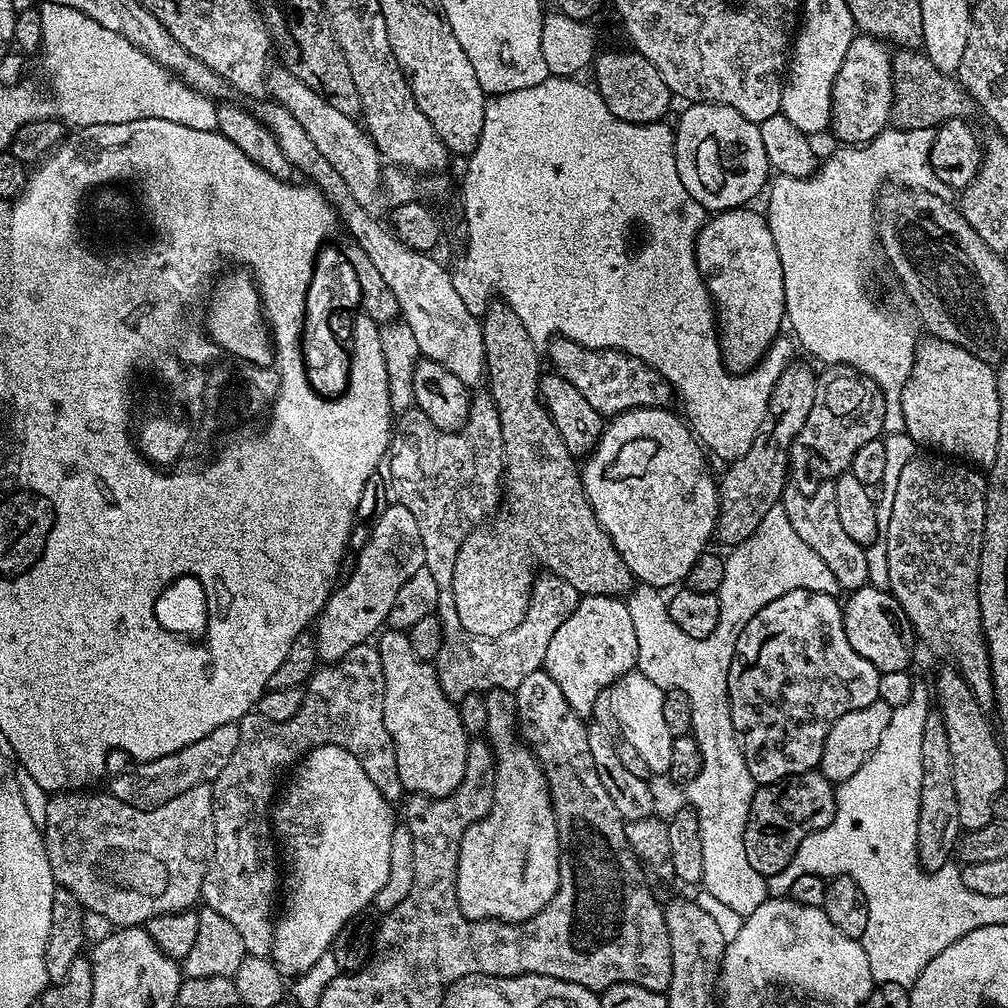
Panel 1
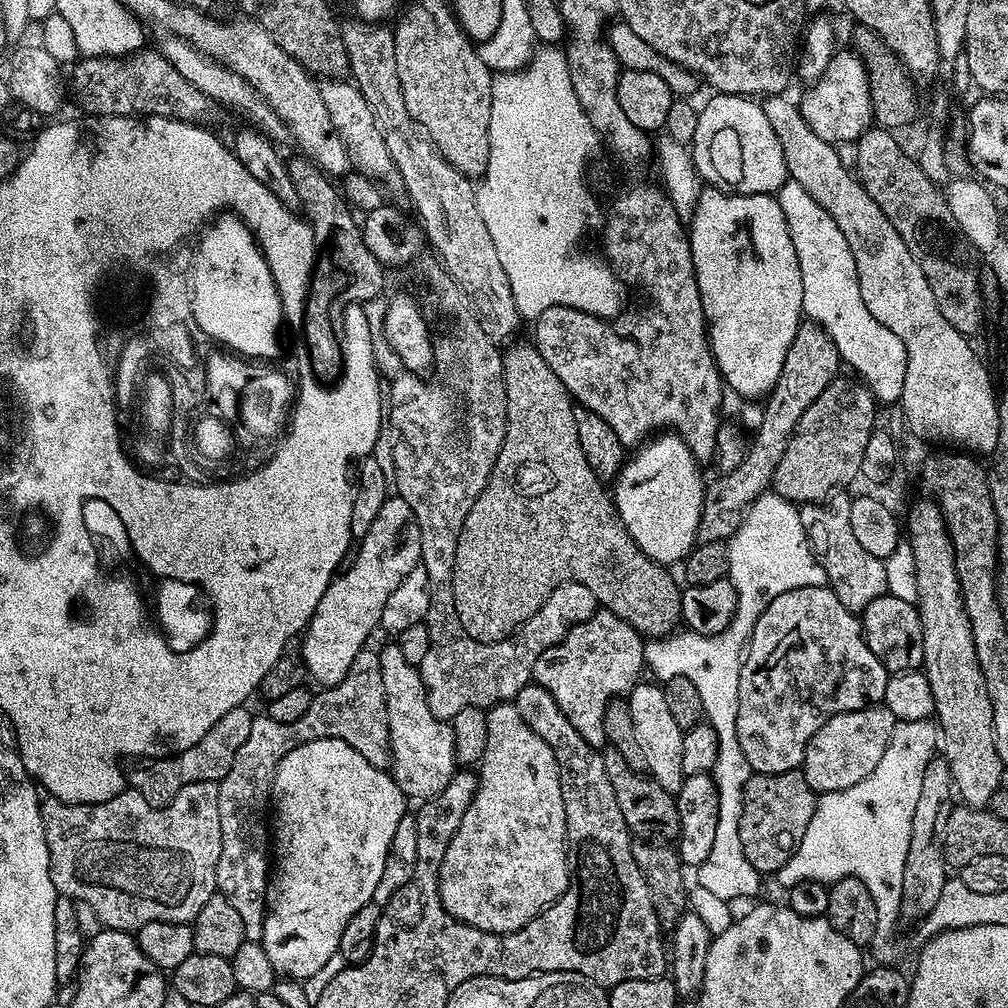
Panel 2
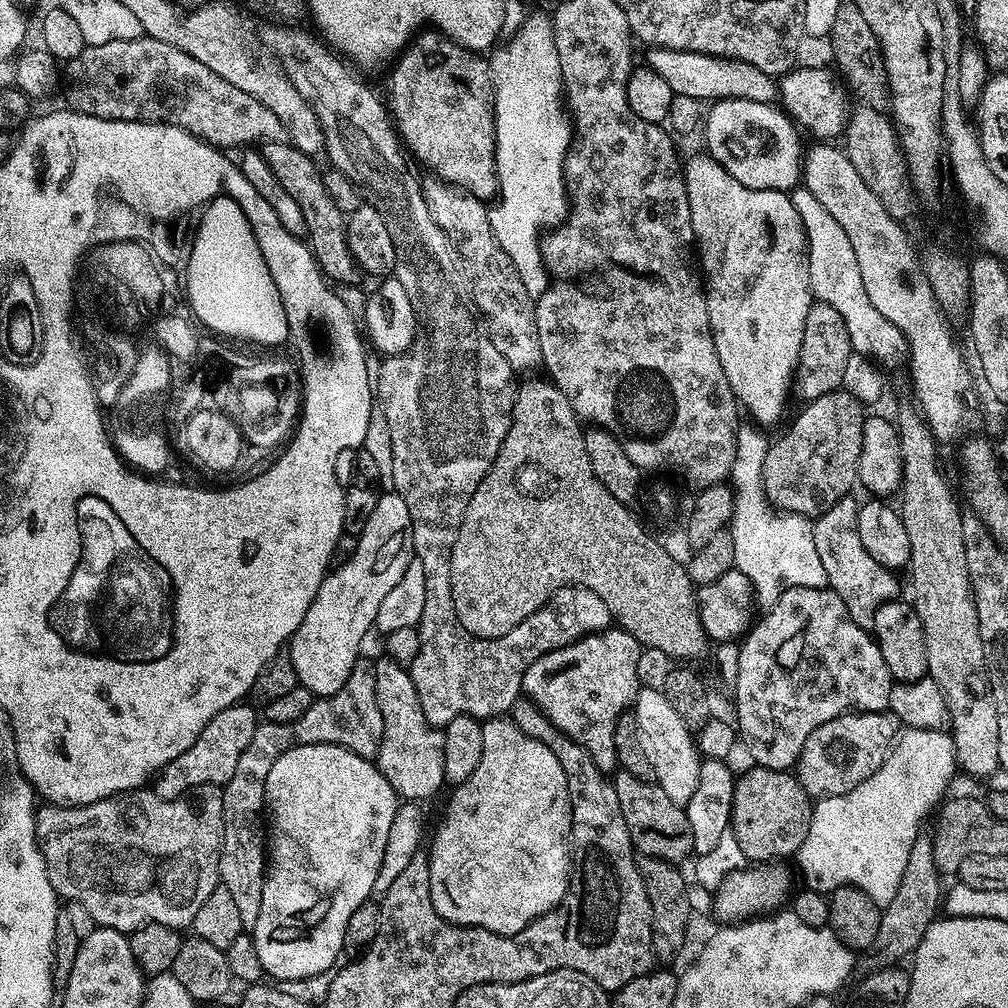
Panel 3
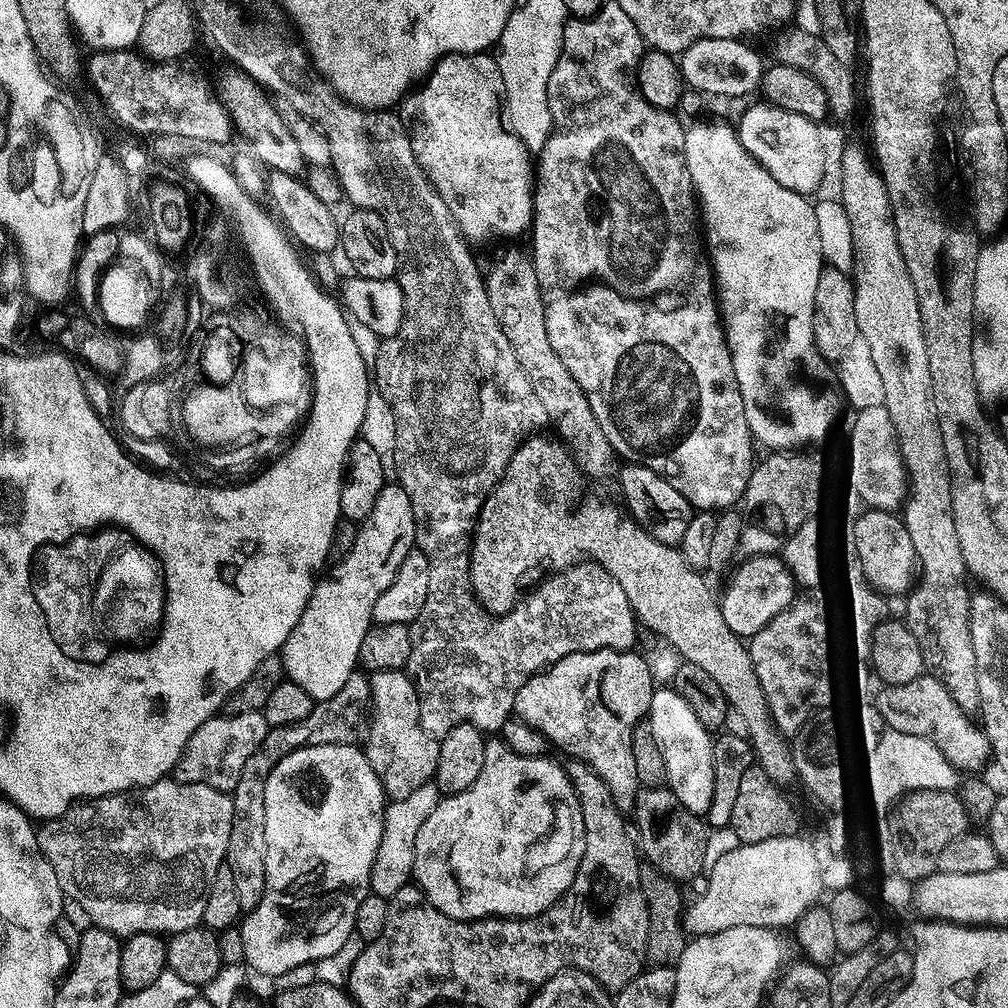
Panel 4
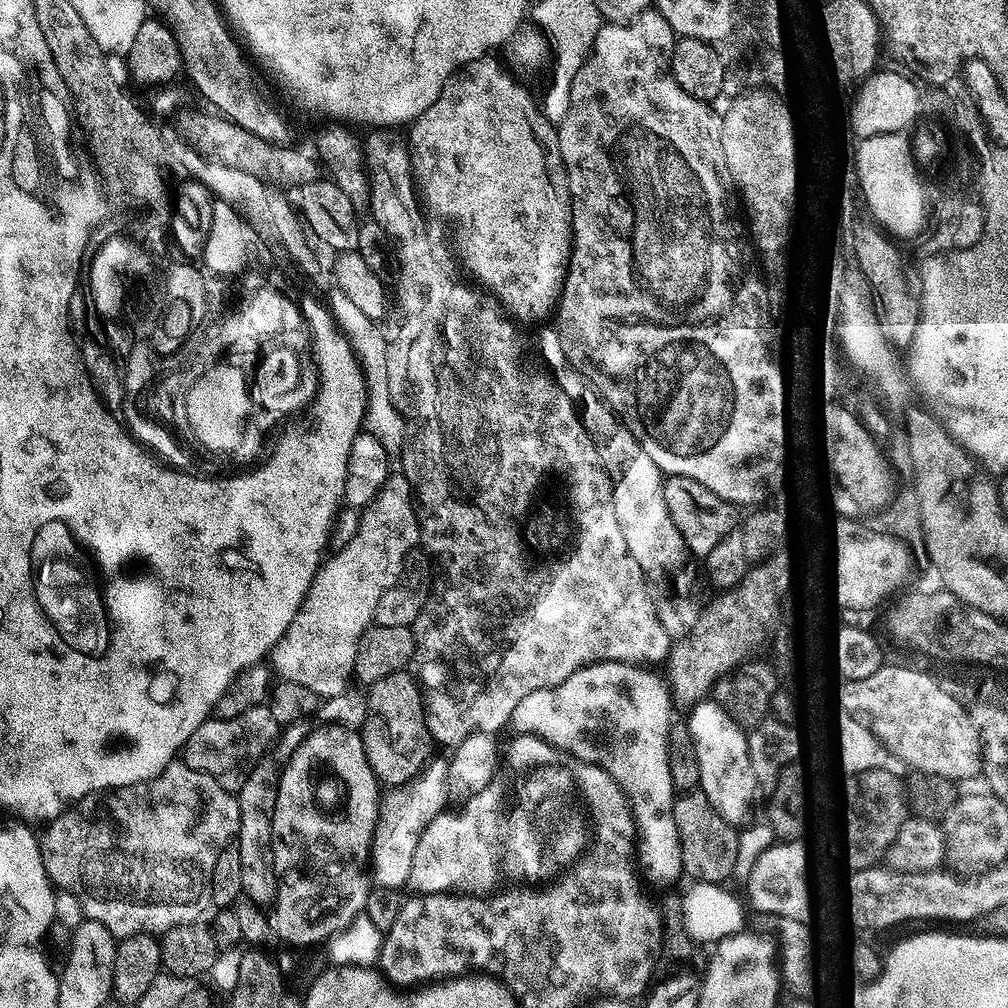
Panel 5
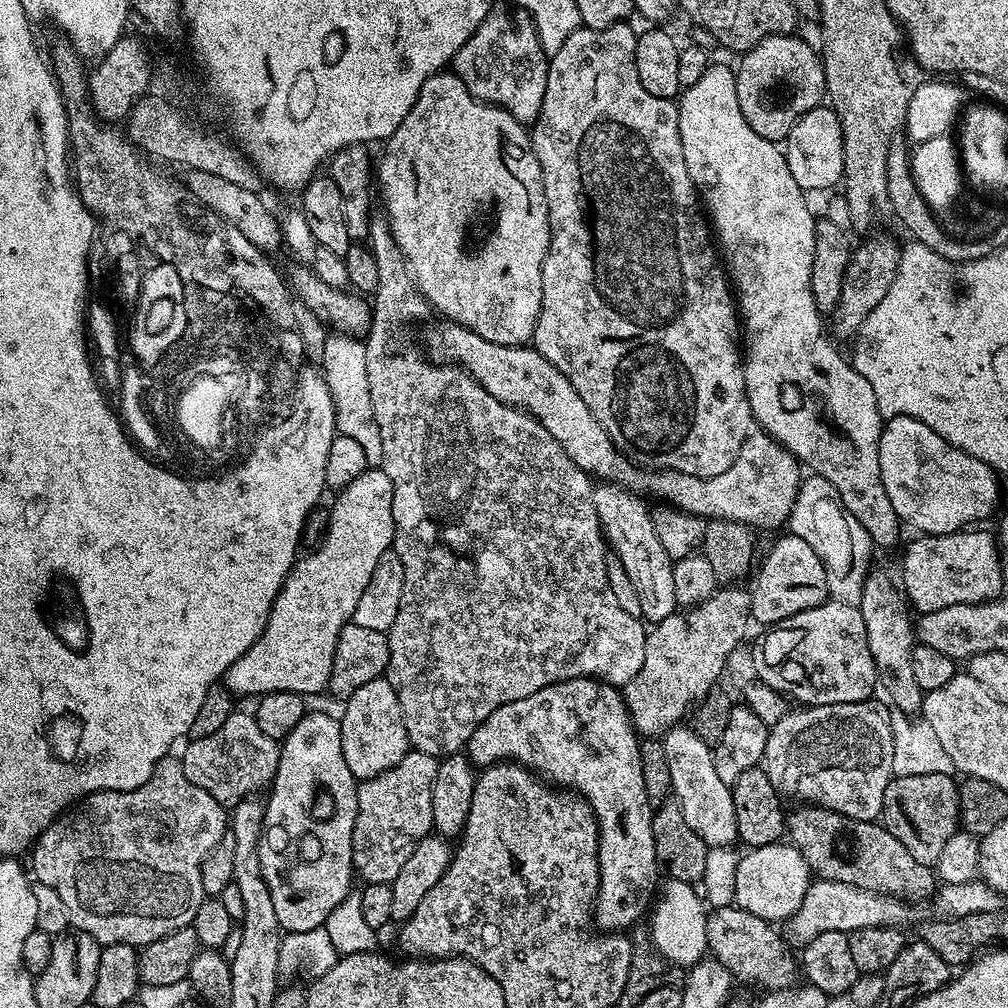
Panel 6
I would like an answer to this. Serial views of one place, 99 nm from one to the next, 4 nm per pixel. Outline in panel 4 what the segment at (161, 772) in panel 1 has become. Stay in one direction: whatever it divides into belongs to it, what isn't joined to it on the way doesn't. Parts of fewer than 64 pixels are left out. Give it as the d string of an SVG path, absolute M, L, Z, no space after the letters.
M263 712L250 714L217 714L211 716L186 742L186 750L178 758L174 769L174 778L179 784L205 784L231 794L242 778L242 766L246 758L258 750L258 746L268 736L268 723Z

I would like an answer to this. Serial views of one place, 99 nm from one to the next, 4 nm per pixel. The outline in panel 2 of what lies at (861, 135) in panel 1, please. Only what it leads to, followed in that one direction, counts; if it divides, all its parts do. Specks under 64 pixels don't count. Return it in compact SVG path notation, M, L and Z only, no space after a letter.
M850 50L833 53L827 70L817 81L813 81L798 107L806 124L818 138L835 146L855 143L873 123L872 103L869 94L869 78L863 62Z

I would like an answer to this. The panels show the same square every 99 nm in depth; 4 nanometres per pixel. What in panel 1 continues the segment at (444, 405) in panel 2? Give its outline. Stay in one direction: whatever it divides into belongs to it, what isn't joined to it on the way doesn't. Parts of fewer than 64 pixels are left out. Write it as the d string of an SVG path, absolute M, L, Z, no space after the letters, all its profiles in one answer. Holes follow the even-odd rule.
M412 406L399 413L394 424L390 455L387 457L391 472L392 492L395 499L418 522L418 534L422 534L424 547L424 567L434 574L438 590L448 588L448 568L454 570L454 562L462 542L468 533L477 527L476 524L492 507L502 500L502 477L504 474L504 443L499 434L492 436L471 436L465 430L445 430L436 428L426 414ZM444 604L444 623L441 626L442 646L436 655L434 667L442 690L453 702L473 694L485 694L492 688L516 689L526 674L541 671L546 646L550 646L548 636L554 638L552 620L548 620L548 624L523 620L514 626L514 630L491 638L471 636L460 626L458 616L448 612L448 604Z

